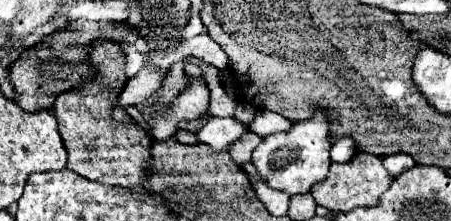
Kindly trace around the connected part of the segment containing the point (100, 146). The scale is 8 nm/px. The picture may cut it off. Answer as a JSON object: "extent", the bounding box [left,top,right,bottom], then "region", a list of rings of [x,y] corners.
{"extent":[54,40,152,186],"region":[[[100,40],[90,60],[96,68],[94,80],[86,82],[82,88],[60,94],[54,104],[58,130],[68,152],[66,168],[106,186],[148,186],[144,162],[152,158],[152,138],[138,122],[122,124],[112,118],[112,112],[120,106],[118,98],[128,80],[124,66],[120,66],[120,46]]]}

